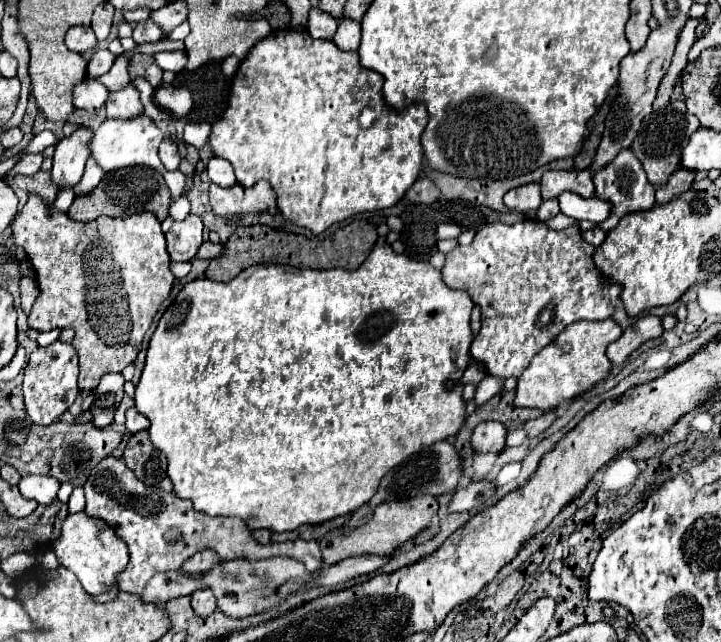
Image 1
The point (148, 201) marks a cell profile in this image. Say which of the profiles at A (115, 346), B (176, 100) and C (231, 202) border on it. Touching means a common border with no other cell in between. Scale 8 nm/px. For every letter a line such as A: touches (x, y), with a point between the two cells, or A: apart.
A: touches (113, 216)
B: apart
C: apart

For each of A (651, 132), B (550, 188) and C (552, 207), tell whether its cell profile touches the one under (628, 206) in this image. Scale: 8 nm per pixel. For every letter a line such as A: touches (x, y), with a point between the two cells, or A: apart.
A: touches (642, 166)
B: touches (593, 183)
C: apart

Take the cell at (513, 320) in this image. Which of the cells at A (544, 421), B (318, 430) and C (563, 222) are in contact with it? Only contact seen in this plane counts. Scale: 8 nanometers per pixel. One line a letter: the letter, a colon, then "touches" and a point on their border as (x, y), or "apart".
A: apart
B: touches (455, 288)
C: touches (560, 229)

